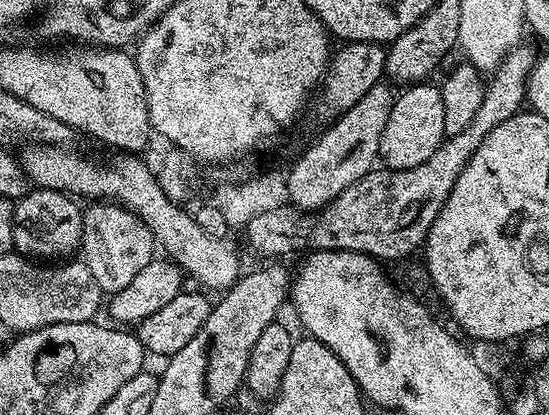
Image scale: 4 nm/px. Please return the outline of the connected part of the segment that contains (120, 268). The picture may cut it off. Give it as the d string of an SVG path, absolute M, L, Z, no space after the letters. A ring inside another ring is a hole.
M101 200L87 206L82 216L83 234L80 254L88 272L96 276L96 284L100 284L100 288L107 295L115 294L120 292L120 288L125 288L144 269L144 264L155 258L154 237L144 224L144 220L137 218L131 210Z

